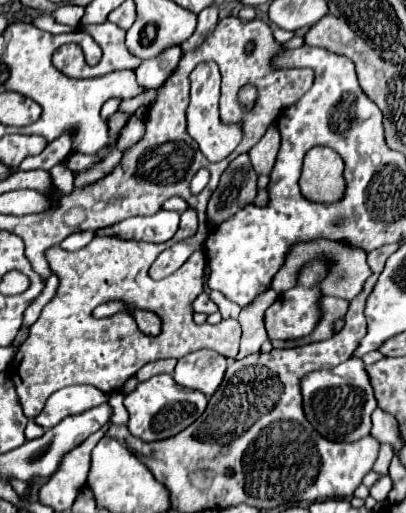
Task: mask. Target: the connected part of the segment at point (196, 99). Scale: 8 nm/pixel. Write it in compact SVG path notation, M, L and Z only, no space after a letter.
M212 61L198 65L192 75L192 91L190 91L190 107L188 107L188 133L198 143L200 151L208 161L222 161L228 157L242 139L242 131L236 125L224 125L218 117L218 97L220 97L220 73L218 65Z

